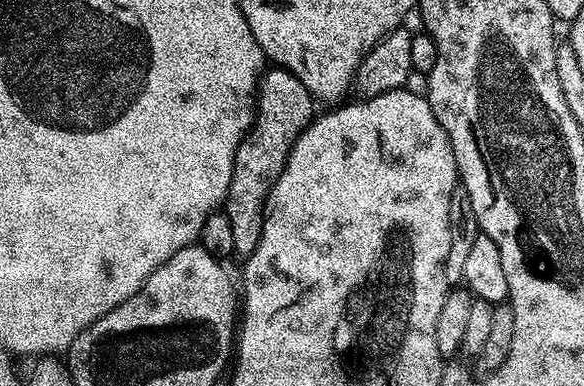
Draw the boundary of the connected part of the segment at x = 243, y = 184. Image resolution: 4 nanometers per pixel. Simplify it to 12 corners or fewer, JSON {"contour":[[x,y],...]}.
{"contour":[[285,68],[262,74],[223,213],[238,256],[259,245],[265,198],[315,118]]}

